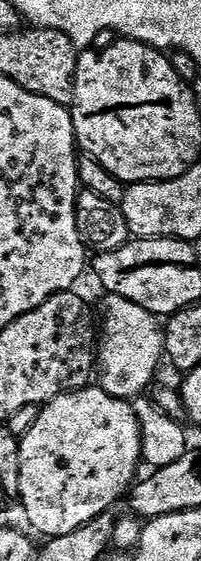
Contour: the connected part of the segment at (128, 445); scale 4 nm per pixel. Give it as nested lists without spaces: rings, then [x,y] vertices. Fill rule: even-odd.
[[[88,385],[79,391],[70,391],[59,395],[51,403],[42,404],[39,416],[33,422],[32,428],[19,439],[20,445],[20,491],[18,498],[23,499],[23,511],[27,519],[43,534],[43,537],[56,539],[65,533],[73,533],[73,529],[81,529],[87,523],[94,521],[99,515],[106,515],[112,510],[111,506],[119,498],[128,494],[129,488],[136,482],[135,470],[141,467],[143,454],[141,453],[141,429],[135,416],[134,406],[126,399],[118,399],[109,393],[105,393],[98,385]]]

